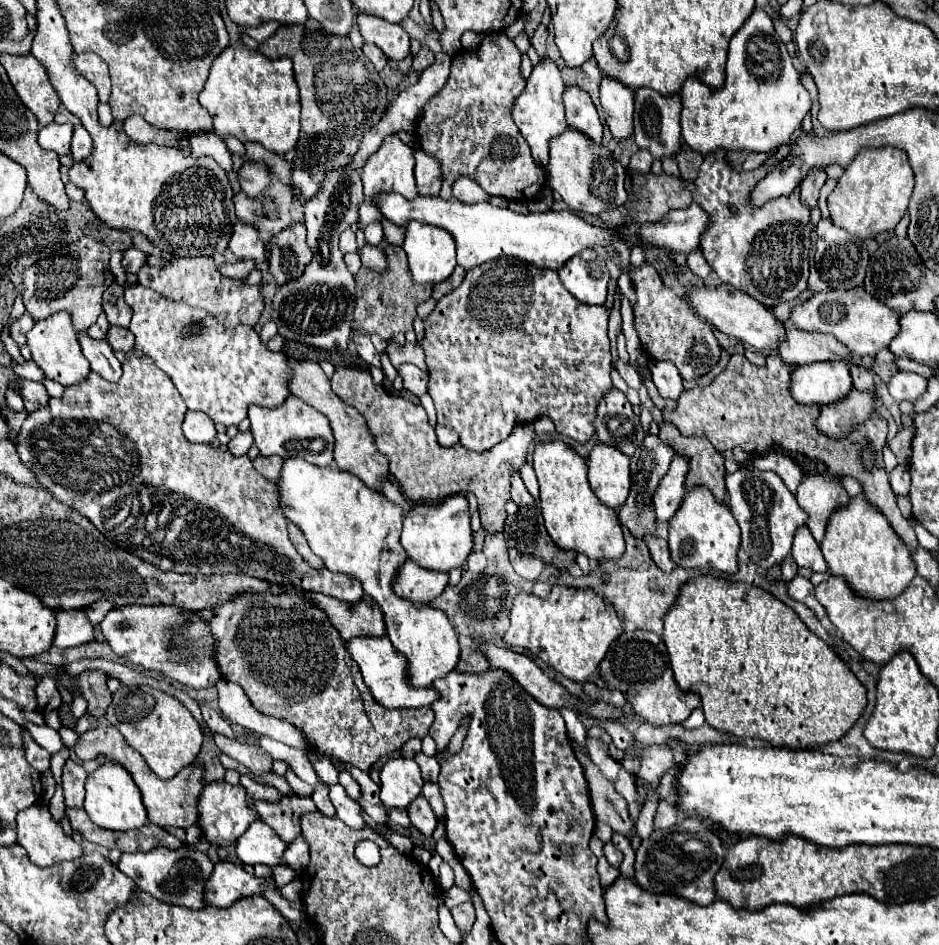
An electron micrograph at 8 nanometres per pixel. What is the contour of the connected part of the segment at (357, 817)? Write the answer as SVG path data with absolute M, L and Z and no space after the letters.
M340 784L330 786L330 800L332 800L334 808L336 808L336 816L342 818L342 820L346 820L346 824L348 824L350 828L360 830L360 828L366 828L366 826L368 826L368 824L364 822L362 814L360 814L362 808L360 808L352 798L348 798L348 794L344 792L344 788L342 788Z

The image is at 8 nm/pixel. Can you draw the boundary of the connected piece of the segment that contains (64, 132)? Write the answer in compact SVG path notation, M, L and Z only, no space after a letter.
M48 124L38 132L38 142L46 150L54 150L56 154L68 154L72 140L72 124Z

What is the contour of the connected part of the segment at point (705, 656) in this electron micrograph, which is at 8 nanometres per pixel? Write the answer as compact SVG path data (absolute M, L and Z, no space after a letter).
M702 574L702 576L694 578L692 582L688 582L680 588L676 602L666 612L662 638L666 638L666 648L668 648L670 664L672 664L674 678L676 678L678 686L686 692L698 692L700 698L702 698L702 710L704 710L706 722L710 726L722 730L722 732L736 736L736 738L758 738L758 740L766 740L766 742L770 742L772 746L778 746L778 748L822 746L826 742L840 740L852 728L852 724L858 720L858 716L862 714L862 710L866 706L866 688L854 676L854 672L846 666L846 662L822 638L818 638L814 632L810 632L792 608L788 608L784 602L780 602L768 590L758 588L754 584L730 582L730 580L724 580L724 578L714 578L710 574Z

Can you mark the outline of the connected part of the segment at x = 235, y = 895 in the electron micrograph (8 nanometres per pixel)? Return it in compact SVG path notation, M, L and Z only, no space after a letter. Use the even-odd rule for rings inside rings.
M216 862L214 872L206 884L204 900L210 906L232 906L236 900L262 894L264 888L276 888L274 878L258 878L254 874L248 874L240 864L234 862Z

